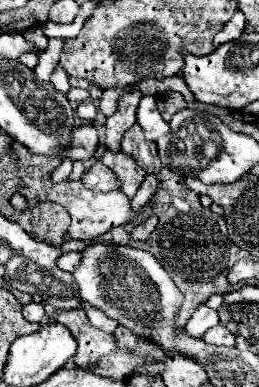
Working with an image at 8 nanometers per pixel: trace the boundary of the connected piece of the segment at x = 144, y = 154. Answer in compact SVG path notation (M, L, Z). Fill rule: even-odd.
M133 125L131 131L127 131L127 135L123 137L121 149L129 157L133 157L135 163L145 173L153 173L159 179L159 189L151 201L151 213L159 217L159 225L147 241L135 243L135 247L141 247L151 255L155 255L155 259L161 263L165 271L169 271L171 279L183 293L185 297L183 311L175 315L175 329L181 331L187 319L193 315L195 307L205 303L215 293L223 295L233 291L233 285L229 285L227 281L227 271L229 271L229 265L235 263L239 255L243 255L243 249L235 247L227 239L227 225L223 217L215 215L211 209L205 209L199 203L197 195L187 195L185 177L161 165L157 157L157 145L145 139L139 125Z

